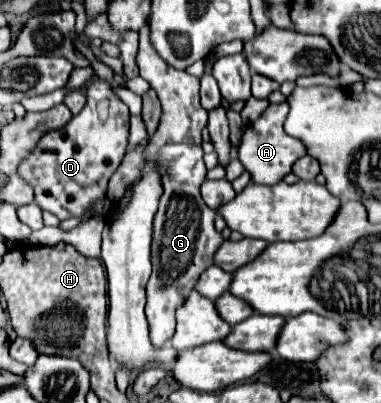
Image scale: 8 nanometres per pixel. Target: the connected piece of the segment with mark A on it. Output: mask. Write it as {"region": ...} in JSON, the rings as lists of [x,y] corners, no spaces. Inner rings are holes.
{"region":[[[270,104],[266,112],[252,124],[246,126],[242,144],[238,148],[238,158],[250,172],[250,178],[254,184],[278,184],[286,174],[290,174],[292,164],[306,154],[304,144],[300,140],[294,140],[292,136],[286,136],[282,124],[288,114],[288,104]]]}

